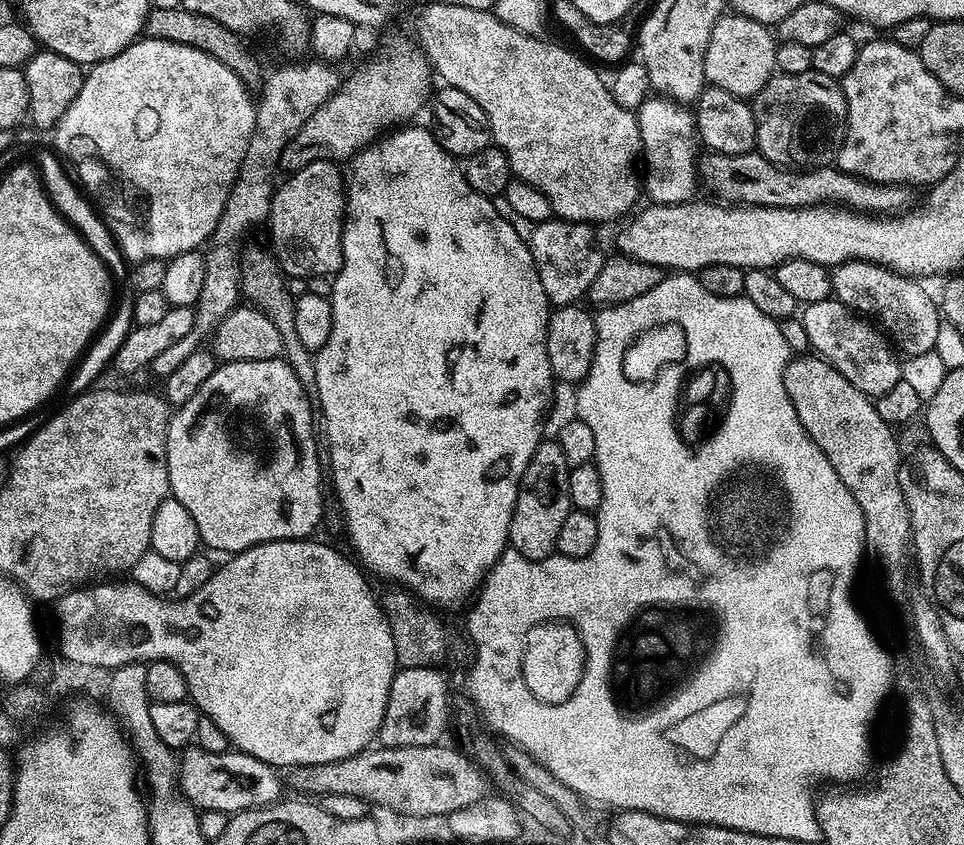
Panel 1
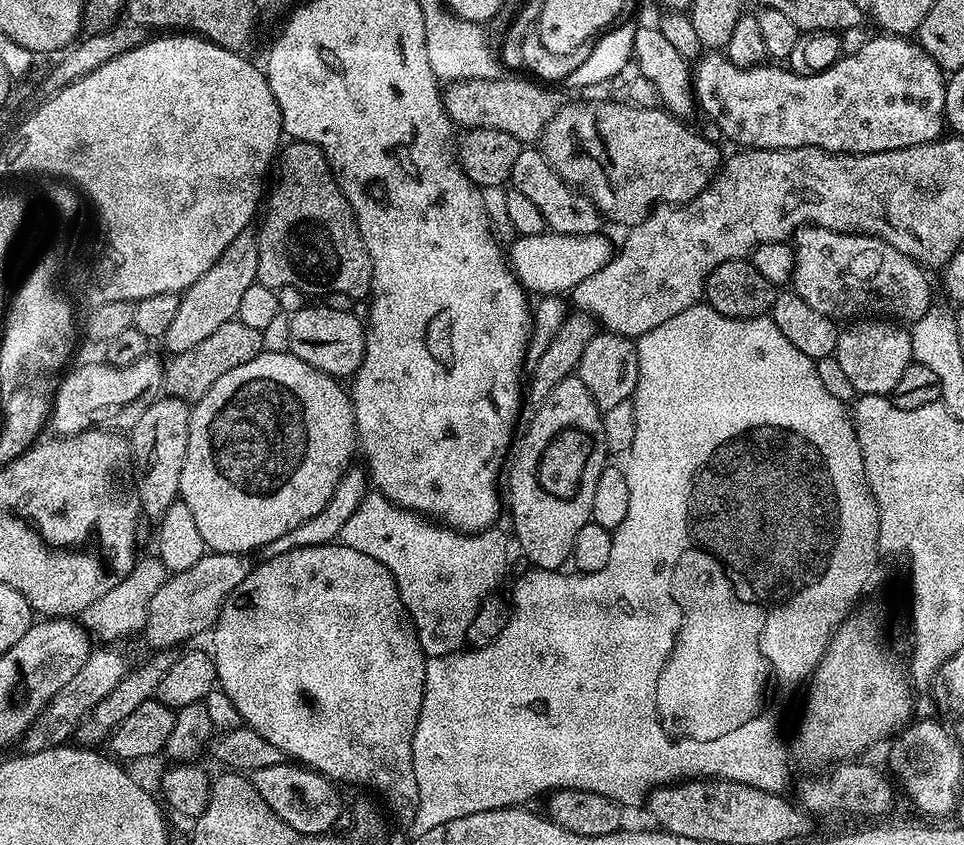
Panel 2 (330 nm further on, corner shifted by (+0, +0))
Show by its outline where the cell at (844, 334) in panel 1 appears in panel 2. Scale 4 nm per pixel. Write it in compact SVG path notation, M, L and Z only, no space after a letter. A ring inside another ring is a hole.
M864 318L849 324L852 325L841 331L836 343L834 355L838 366L842 366L842 371L850 377L860 396L888 396L894 386L898 386L898 378L902 378L906 366L914 363L911 331L884 318Z

